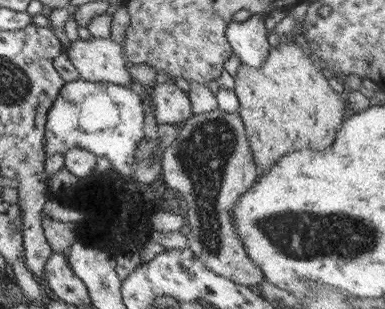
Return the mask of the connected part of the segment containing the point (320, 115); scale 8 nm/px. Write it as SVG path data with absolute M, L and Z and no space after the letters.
M299 38L296 41L279 42L274 48L269 47L265 61L258 68L240 63L235 75L233 91L237 96L237 113L242 119L256 170L262 170L264 174L280 160L280 156L304 148L322 150L332 144L337 129L347 115L344 94L337 94L330 88L328 74L303 47Z

